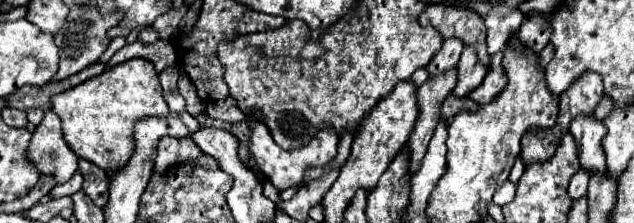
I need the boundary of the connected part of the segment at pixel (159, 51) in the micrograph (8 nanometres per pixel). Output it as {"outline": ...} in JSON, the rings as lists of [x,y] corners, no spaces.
{"outline":[[[158,39],[154,45],[148,45],[148,43],[140,43],[140,41],[134,41],[134,43],[126,43],[122,49],[118,49],[110,61],[106,63],[106,67],[112,67],[112,65],[118,65],[122,61],[128,61],[128,59],[134,59],[134,57],[142,57],[150,63],[154,63],[156,71],[164,71],[166,67],[172,67],[176,63],[176,53],[174,53],[174,47],[170,45],[170,41],[164,41],[164,39]]]}

